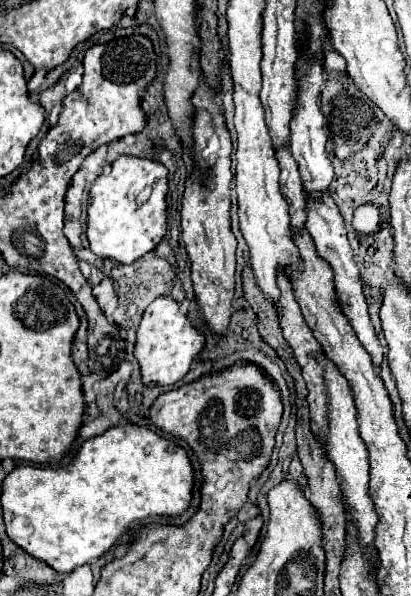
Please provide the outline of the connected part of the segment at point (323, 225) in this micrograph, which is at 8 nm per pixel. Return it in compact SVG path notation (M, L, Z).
M325 194L321 200L307 200L307 230L315 242L315 248L317 248L317 254L331 264L333 268L333 282L335 282L335 292L337 292L337 298L341 300L341 308L351 324L351 328L355 330L359 342L363 344L363 348L367 350L367 354L371 356L373 360L373 366L377 368L379 372L379 366L383 362L383 348L377 340L377 332L371 324L371 318L369 318L369 312L367 312L367 302L365 302L365 296L363 296L363 290L361 290L361 280L359 280L359 270L353 262L353 254L351 254L351 248L349 248L349 242L347 242L347 230L345 230L345 224L343 224L343 218L339 214L339 208L337 204L333 202L333 198L329 194Z

